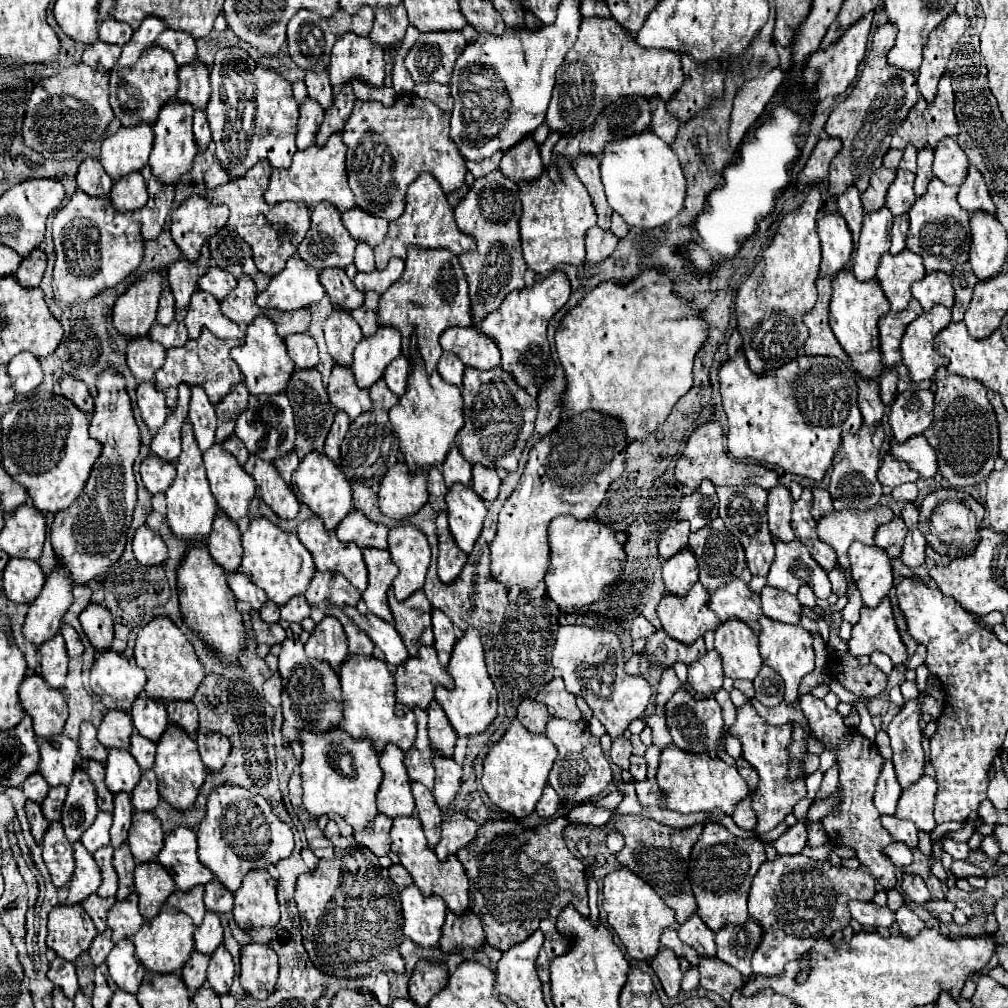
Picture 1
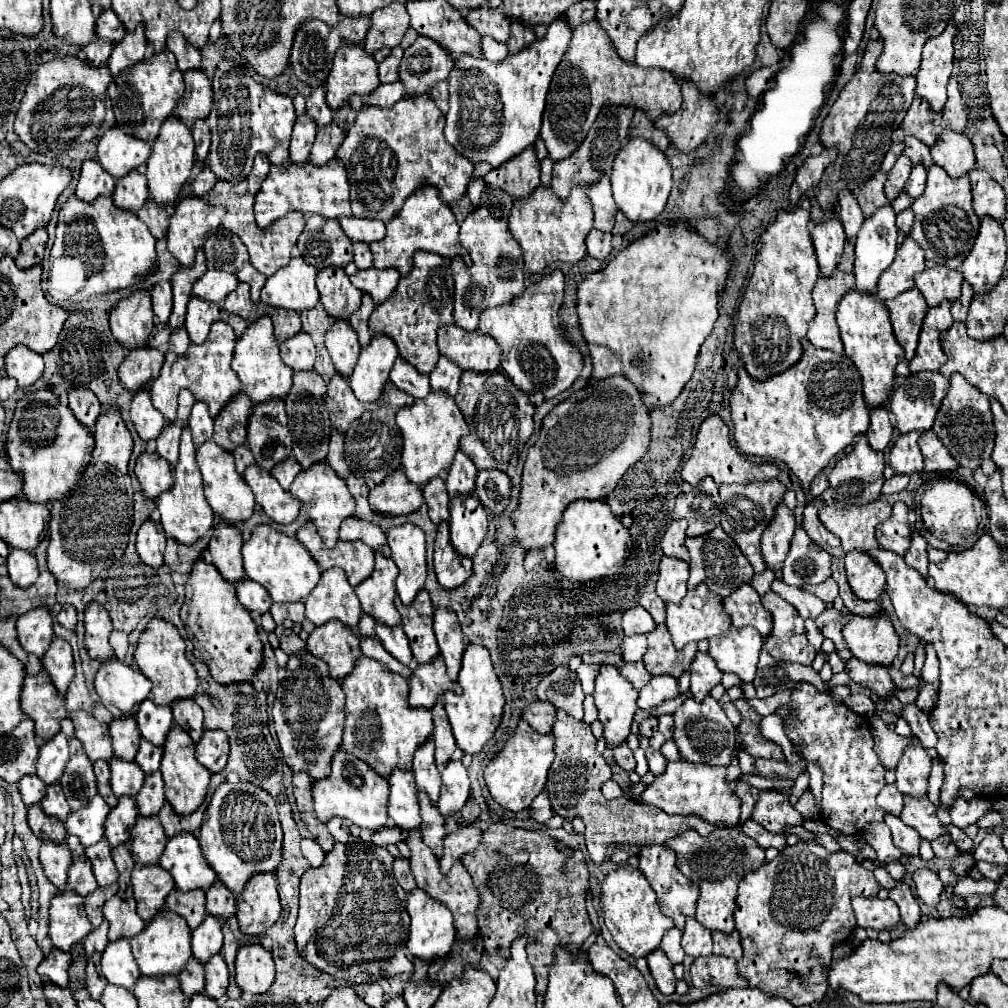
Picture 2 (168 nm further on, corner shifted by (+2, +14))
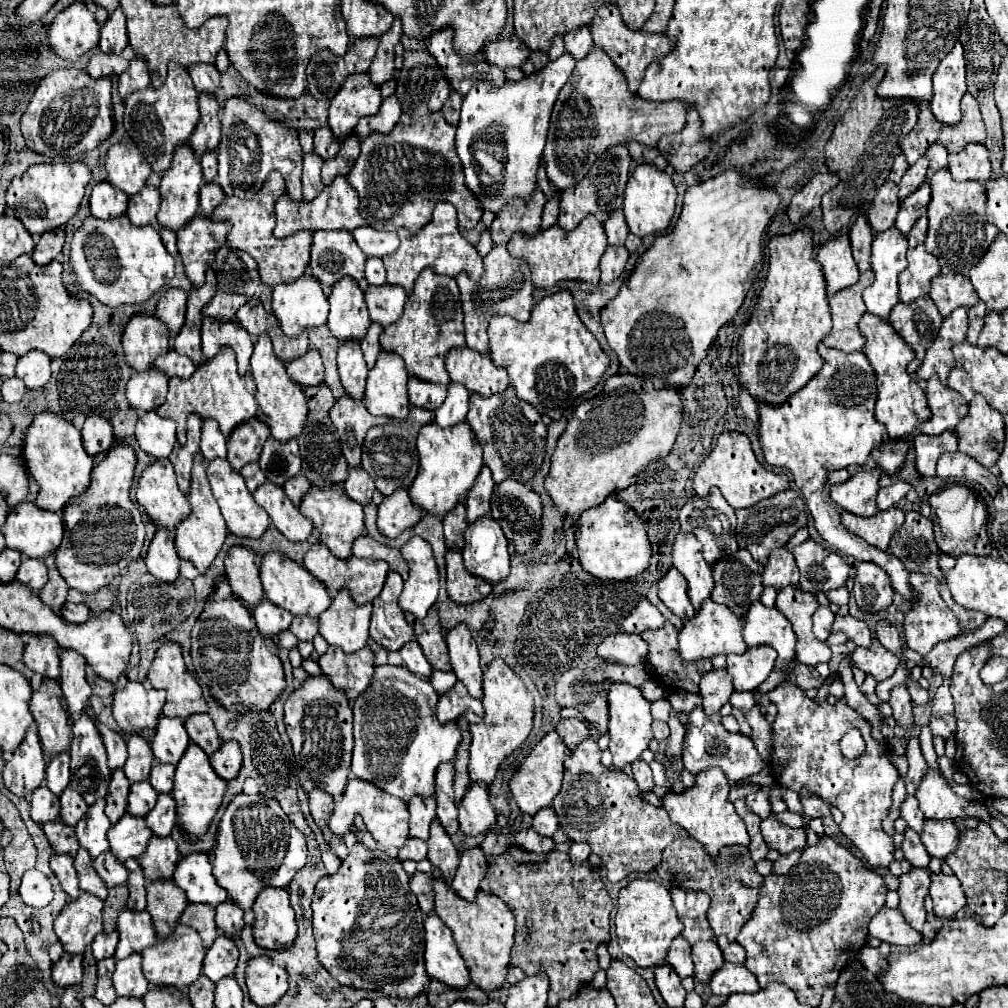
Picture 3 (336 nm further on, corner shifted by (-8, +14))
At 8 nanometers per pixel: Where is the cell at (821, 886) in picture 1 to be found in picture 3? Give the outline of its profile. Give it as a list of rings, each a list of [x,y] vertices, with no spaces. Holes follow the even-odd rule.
[[[825,835],[815,845],[805,847],[801,859],[789,869],[787,875],[765,877],[761,885],[757,913],[753,913],[753,917],[743,925],[741,933],[737,935],[737,943],[747,951],[745,967],[757,977],[761,987],[771,981],[783,983],[795,993],[801,1003],[809,1007],[819,1007],[823,991],[837,981],[847,961],[857,959],[869,935],[867,925],[871,917],[883,907],[885,893],[887,889],[879,873],[865,869],[859,857],[855,857],[849,849]]]

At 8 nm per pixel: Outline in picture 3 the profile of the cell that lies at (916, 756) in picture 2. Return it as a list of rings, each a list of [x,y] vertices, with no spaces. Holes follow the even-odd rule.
[[[927,771],[921,787],[917,789],[917,801],[919,809],[927,819],[933,821],[955,821],[955,819],[965,819],[965,817],[987,817],[989,811],[983,803],[973,803],[969,799],[957,797],[945,779],[937,771]]]

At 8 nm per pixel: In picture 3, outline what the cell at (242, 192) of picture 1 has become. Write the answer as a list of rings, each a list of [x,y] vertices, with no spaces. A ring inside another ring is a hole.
[[[279,173],[269,175],[269,181],[265,181],[261,193],[257,193],[257,197],[253,197],[249,201],[227,197],[213,211],[213,217],[211,217],[213,221],[229,221],[233,225],[227,235],[229,247],[249,253],[257,261],[261,281],[269,287],[273,287],[277,283],[293,283],[305,273],[305,267],[309,263],[311,237],[313,237],[313,233],[295,233],[293,237],[287,237],[285,241],[277,241],[277,237],[273,237],[273,227],[275,227],[273,207],[275,207],[275,201],[285,192],[285,187],[274,186],[285,186],[285,181]]]

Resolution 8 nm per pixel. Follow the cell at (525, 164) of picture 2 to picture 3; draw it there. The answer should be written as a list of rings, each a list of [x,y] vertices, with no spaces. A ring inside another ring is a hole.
[[[541,189],[533,193],[533,201],[529,201],[529,205],[521,205],[521,201],[513,201],[513,205],[507,205],[489,227],[493,243],[495,245],[509,243],[511,235],[515,233],[535,235],[541,223],[543,205],[545,205],[545,195]]]

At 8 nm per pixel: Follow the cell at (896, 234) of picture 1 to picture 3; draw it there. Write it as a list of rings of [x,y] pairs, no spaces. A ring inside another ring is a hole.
[[[923,215],[915,225],[913,225],[913,229],[911,229],[911,233],[909,233],[909,247],[917,247],[919,243],[923,243],[925,241],[925,235],[927,235],[927,217]]]

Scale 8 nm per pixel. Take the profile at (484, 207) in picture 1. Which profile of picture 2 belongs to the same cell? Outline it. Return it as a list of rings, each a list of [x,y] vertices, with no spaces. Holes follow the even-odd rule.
[[[485,185],[485,195],[481,197],[481,205],[475,207],[465,221],[461,223],[459,241],[465,245],[473,257],[473,265],[465,265],[461,257],[455,257],[453,263],[453,279],[455,279],[455,323],[465,331],[475,331],[479,323],[479,313],[489,307],[497,307],[507,303],[511,297],[523,293],[525,289],[525,271],[523,271],[523,253],[515,237],[507,227],[509,211],[513,199],[503,189],[495,189]]]

